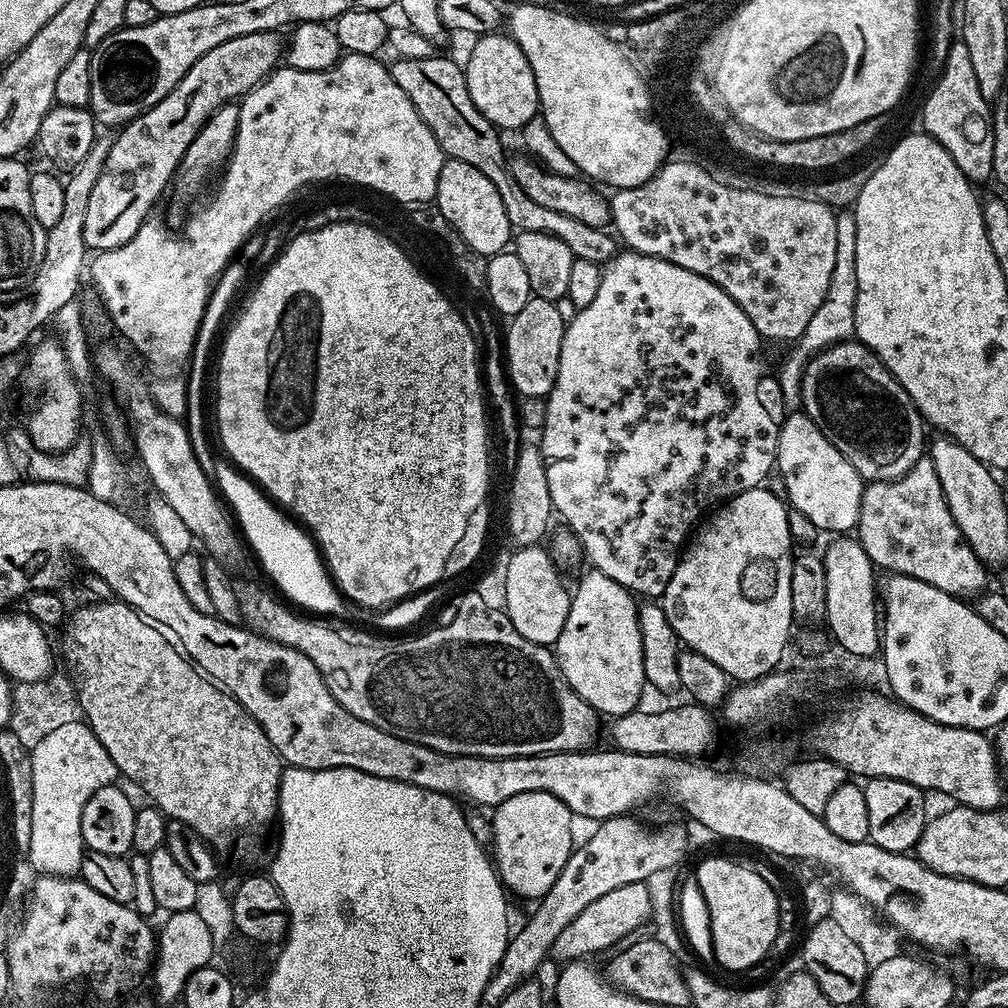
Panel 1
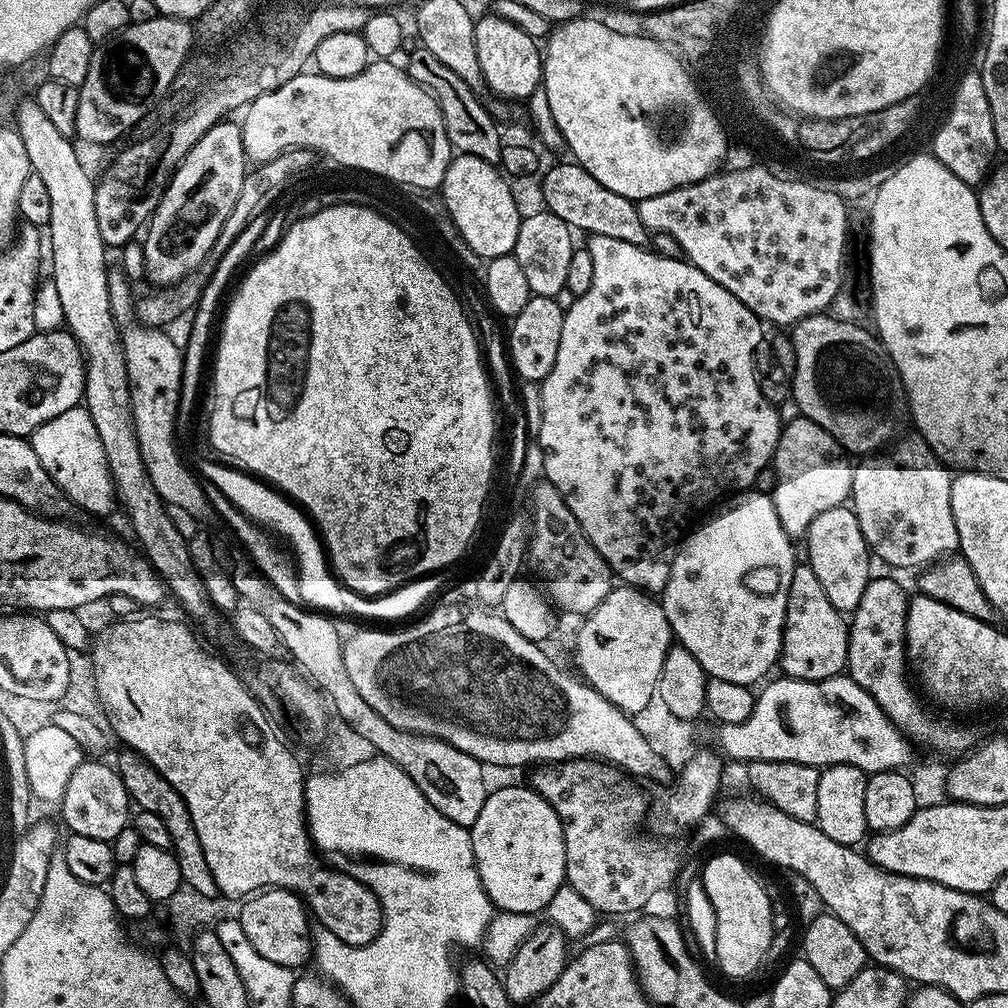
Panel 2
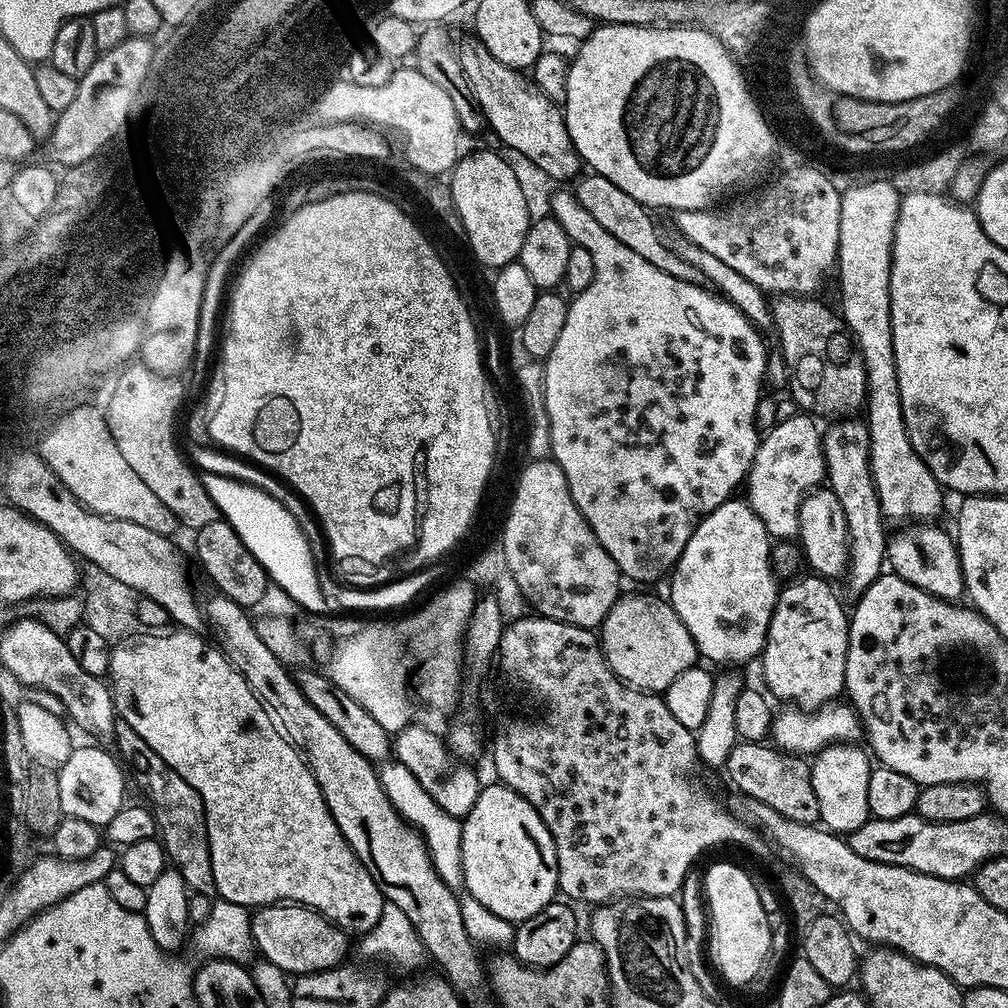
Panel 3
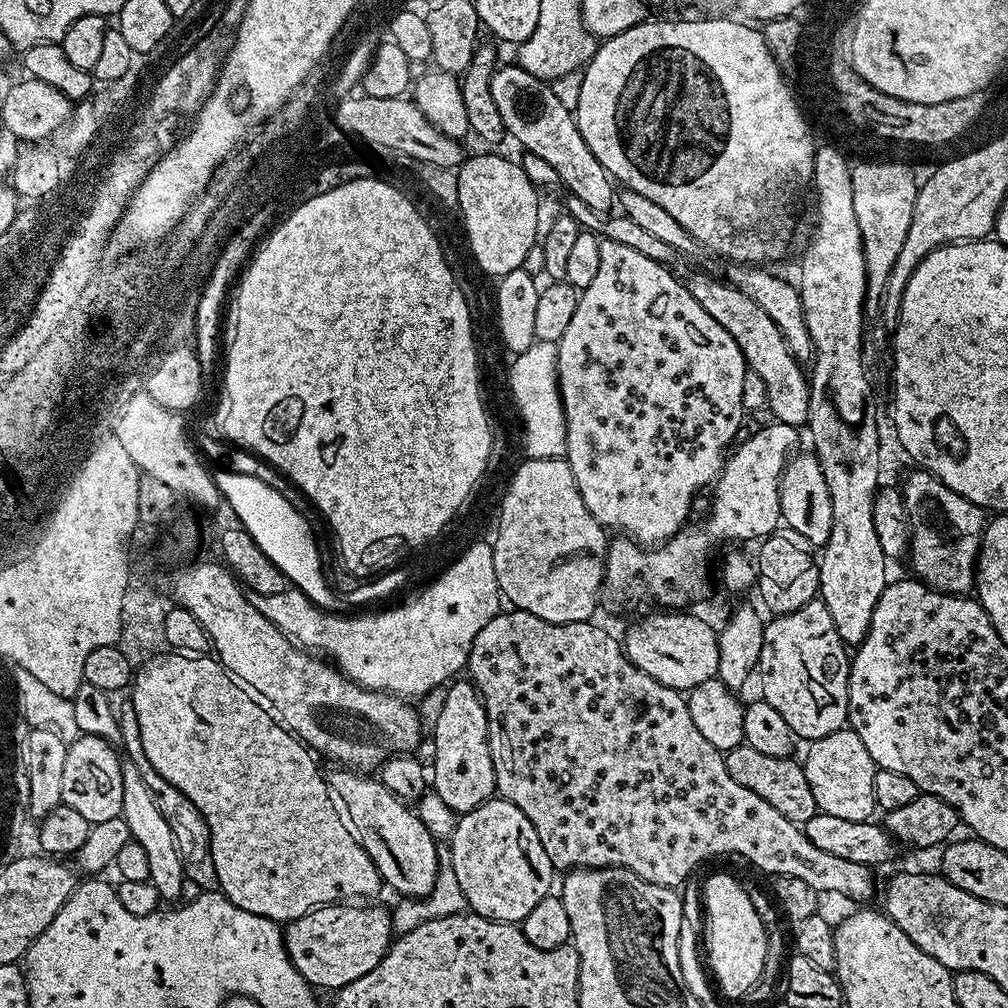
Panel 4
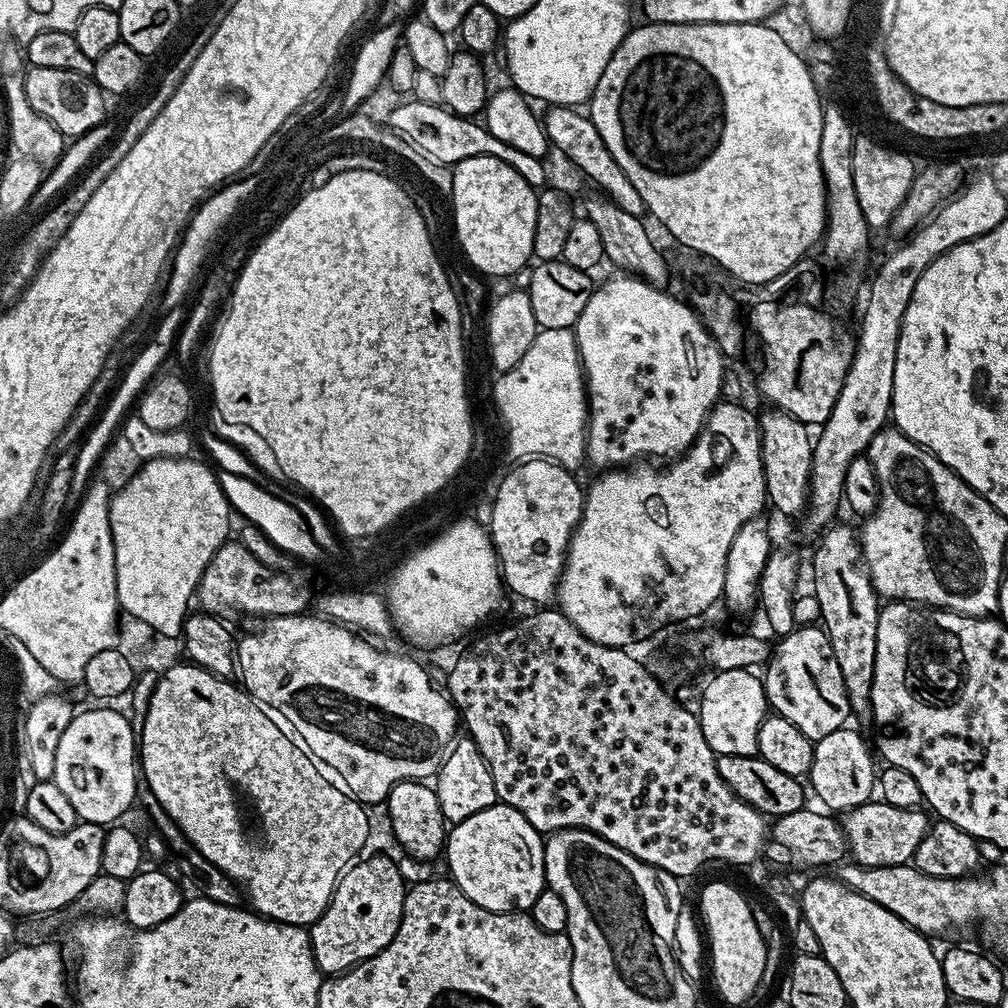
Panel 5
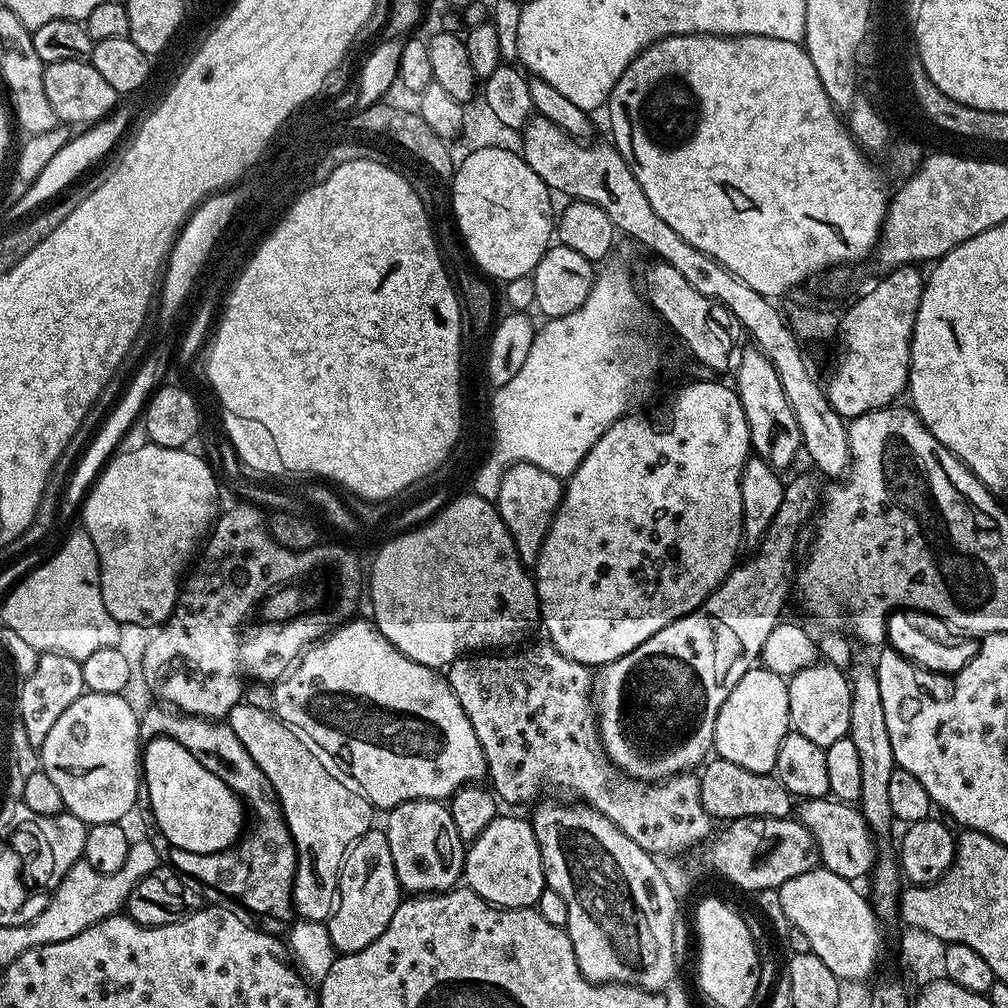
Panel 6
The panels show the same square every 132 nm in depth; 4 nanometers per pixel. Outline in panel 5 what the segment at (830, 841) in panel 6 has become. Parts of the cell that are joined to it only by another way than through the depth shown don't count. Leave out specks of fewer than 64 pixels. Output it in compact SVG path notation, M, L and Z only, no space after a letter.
M869 802L852 808L842 816L847 855L861 868L909 863L915 857L918 842L922 842L928 833L930 819L927 815L929 813L920 808L899 808L883 802Z

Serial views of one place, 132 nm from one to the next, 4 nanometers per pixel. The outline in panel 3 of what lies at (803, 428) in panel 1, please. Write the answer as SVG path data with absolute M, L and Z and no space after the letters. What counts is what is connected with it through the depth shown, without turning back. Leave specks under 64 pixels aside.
M799 414L780 423L773 423L769 432L763 433L760 445L754 456L752 469L748 472L746 481L746 499L748 505L762 518L769 537L777 541L791 541L799 537L799 510L800 504L809 496L809 493L819 489L825 483L826 471L824 468L824 437L821 425L811 415Z

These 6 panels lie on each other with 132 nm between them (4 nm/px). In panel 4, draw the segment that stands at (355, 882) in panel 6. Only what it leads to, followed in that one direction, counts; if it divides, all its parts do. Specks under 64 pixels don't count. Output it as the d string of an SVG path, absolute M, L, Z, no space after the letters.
M356 902L325 904L323 908L313 908L307 916L287 921L283 933L290 962L294 962L298 974L313 989L339 990L362 978L362 974L370 974L382 962L394 939L392 913L387 907L375 908L372 902L365 904L368 904L365 908L359 908Z

